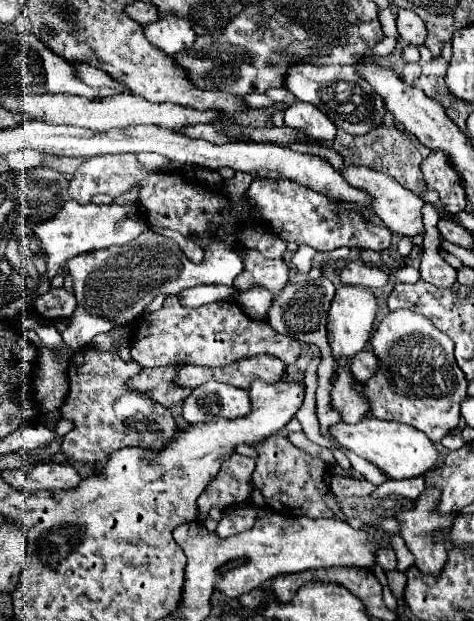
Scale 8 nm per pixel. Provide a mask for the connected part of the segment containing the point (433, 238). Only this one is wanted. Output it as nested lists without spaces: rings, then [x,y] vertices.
[[[425,203],[423,205],[425,249],[421,253],[421,279],[435,287],[449,287],[457,281],[457,271],[439,255],[443,237],[437,237],[437,221],[439,221],[437,209],[431,203]]]

